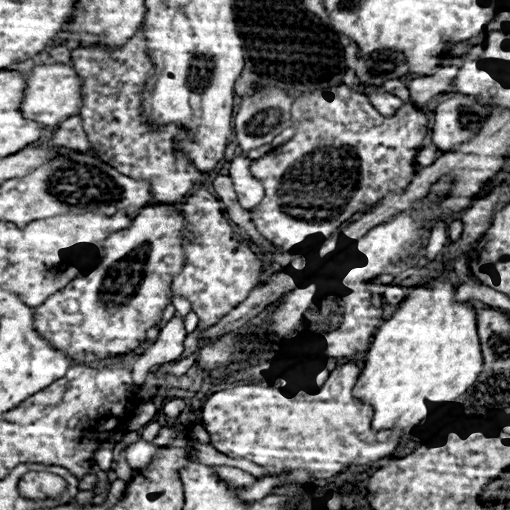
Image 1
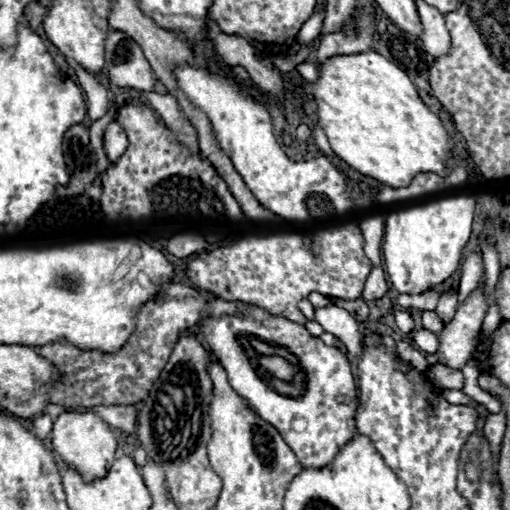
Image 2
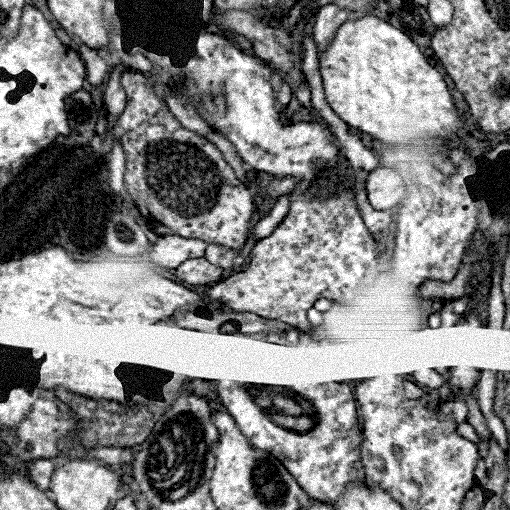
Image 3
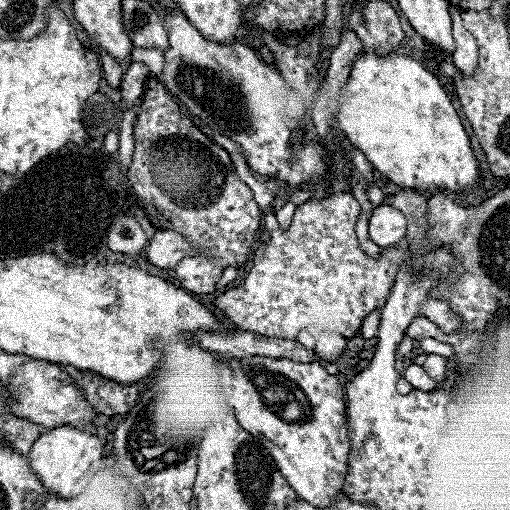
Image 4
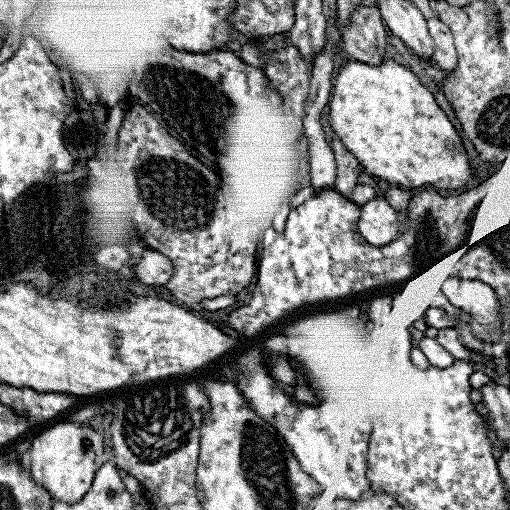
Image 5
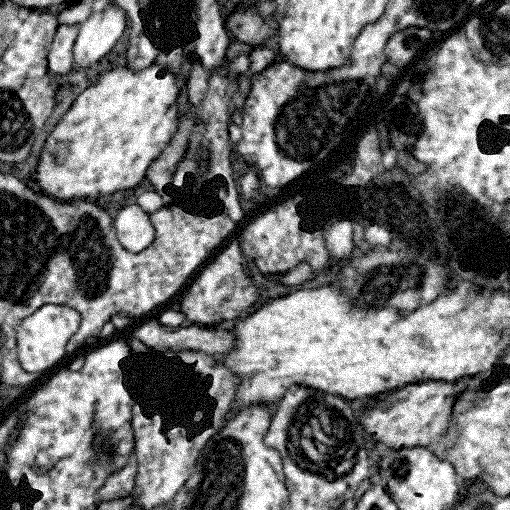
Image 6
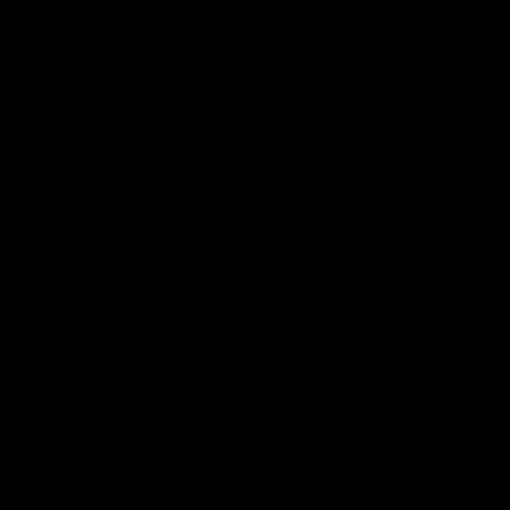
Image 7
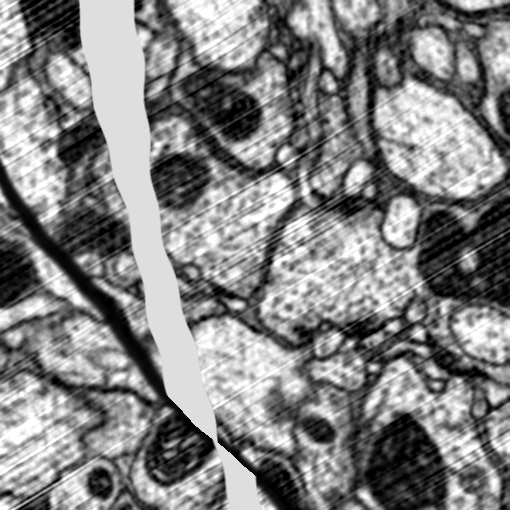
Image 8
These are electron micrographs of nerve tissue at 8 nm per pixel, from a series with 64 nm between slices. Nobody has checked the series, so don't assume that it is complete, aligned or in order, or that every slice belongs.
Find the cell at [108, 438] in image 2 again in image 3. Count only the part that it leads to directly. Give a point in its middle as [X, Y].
[86, 490]

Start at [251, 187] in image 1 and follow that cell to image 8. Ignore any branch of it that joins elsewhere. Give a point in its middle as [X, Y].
[127, 267]

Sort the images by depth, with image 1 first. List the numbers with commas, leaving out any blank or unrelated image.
1, 2, 3, 4, 5, 6, 8

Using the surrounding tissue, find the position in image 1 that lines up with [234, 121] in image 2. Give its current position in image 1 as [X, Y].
[410, 226]

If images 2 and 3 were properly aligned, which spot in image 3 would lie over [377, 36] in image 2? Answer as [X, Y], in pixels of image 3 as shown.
[376, 0]

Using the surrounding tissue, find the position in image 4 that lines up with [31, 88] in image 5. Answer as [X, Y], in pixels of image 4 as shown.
[59, 70]

